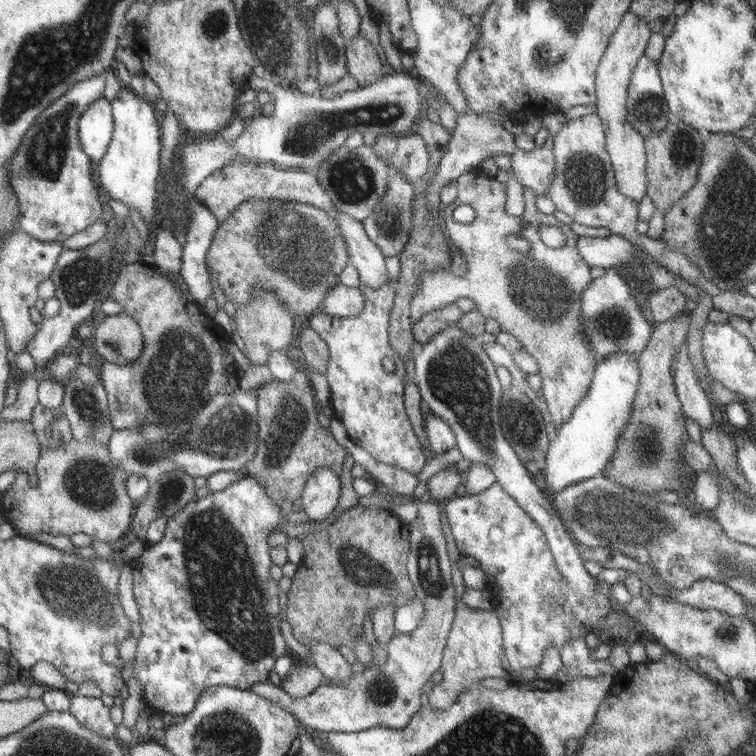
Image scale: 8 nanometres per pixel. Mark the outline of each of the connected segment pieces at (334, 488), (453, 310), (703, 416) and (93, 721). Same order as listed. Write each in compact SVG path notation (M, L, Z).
M319 468L308 478L301 494L301 510L309 520L323 521L334 512L340 498L340 477L331 468Z
M456 303L427 312L418 322L413 323L412 332L415 341L424 346L432 337L448 328L450 324L454 325L454 322L458 322L460 316L462 316L462 310Z
M686 343L674 358L674 387L682 404L682 411L690 420L694 420L702 429L716 425L711 400L706 396L706 391L700 386L692 370Z
M70 693L69 711L88 728L104 735L116 737L117 724L112 720L110 707L102 699L87 697L80 693Z

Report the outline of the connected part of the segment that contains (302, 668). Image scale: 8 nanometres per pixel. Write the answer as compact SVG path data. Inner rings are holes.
M300 663L285 676L281 688L291 696L302 698L308 696L323 681L323 674L315 665Z

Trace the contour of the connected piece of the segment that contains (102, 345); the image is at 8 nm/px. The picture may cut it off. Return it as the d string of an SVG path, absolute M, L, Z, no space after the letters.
M124 311L106 315L94 330L94 346L97 353L108 363L126 365L140 357L144 338L142 329L132 315Z

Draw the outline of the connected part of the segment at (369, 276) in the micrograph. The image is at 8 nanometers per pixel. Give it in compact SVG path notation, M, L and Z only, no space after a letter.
M335 210L331 215L339 222L339 228L345 238L352 264L359 272L362 284L378 288L389 282L387 256L372 242L367 235L366 227L355 217Z

